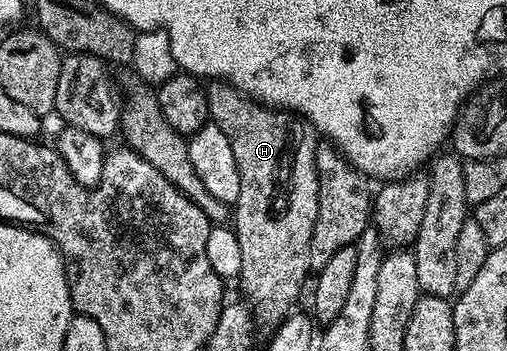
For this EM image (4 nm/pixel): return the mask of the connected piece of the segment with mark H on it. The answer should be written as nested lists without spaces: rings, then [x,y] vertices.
[[[223,81],[207,84],[206,101],[209,120],[216,123],[226,137],[230,137],[230,149],[234,149],[234,161],[238,161],[238,177],[242,177],[242,193],[238,193],[238,201],[234,205],[234,230],[239,248],[242,249],[238,284],[244,290],[243,298],[255,322],[272,329],[289,318],[293,310],[291,307],[295,305],[304,282],[310,279],[310,237],[318,217],[318,132],[299,114],[265,107],[251,95],[244,95],[238,88]]]

